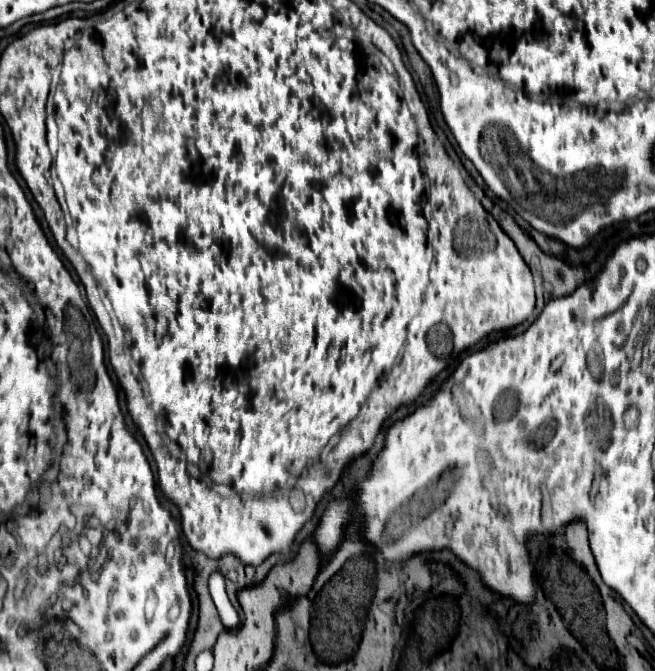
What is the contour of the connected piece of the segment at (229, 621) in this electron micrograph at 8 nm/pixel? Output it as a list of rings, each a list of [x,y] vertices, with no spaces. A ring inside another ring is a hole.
[[[212,596],[212,600],[214,600],[214,606],[216,606],[216,610],[218,610],[218,616],[220,616],[224,628],[226,628],[226,630],[236,628],[236,626],[240,624],[240,616],[238,616],[236,608],[232,606],[230,598],[228,598],[228,596]]]

